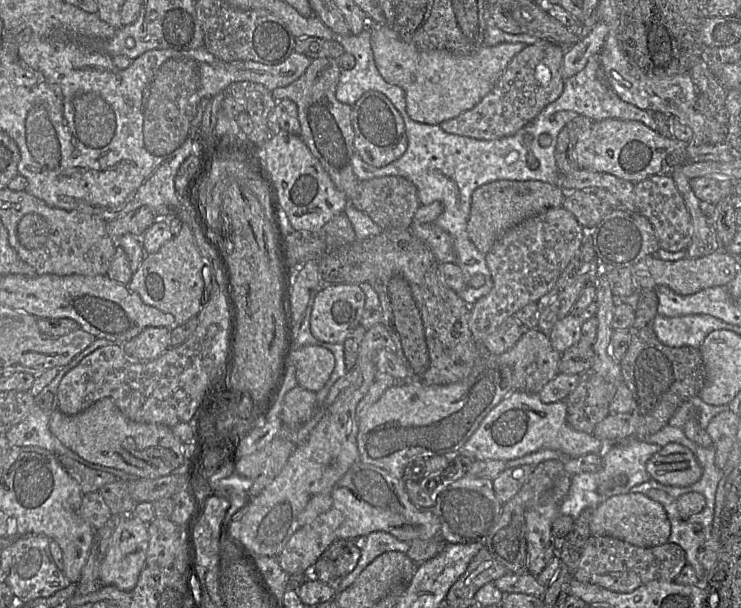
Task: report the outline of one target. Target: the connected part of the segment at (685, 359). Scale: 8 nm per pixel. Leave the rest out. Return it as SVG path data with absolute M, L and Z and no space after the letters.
M639 289L635 297L635 319L628 329L630 342L619 361L623 381L627 384L635 400L632 412L637 418L633 437L645 439L665 425L680 405L698 396L707 381L707 370L699 348L692 346L671 347L663 344L654 331L658 297L653 289Z

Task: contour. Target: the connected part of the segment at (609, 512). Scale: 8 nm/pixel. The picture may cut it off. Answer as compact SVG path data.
M642 493L619 494L604 500L591 517L592 536L609 536L637 547L665 544L670 535L670 522L663 506Z

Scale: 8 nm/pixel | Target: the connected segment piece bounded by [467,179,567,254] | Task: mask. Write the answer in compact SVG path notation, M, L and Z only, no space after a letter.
M495 180L476 188L471 196L467 233L476 248L486 254L500 235L523 220L548 209L562 207L566 196L558 184L538 180Z

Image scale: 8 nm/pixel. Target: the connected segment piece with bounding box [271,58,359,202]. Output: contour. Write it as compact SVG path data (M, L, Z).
M312 59L307 70L288 86L271 91L276 101L290 99L298 108L300 137L312 155L319 160L329 174L336 188L342 191L350 202L351 195L359 183L352 168L351 159L356 152L354 129L352 126L352 106L336 98L336 88L340 80L341 67L338 59Z

